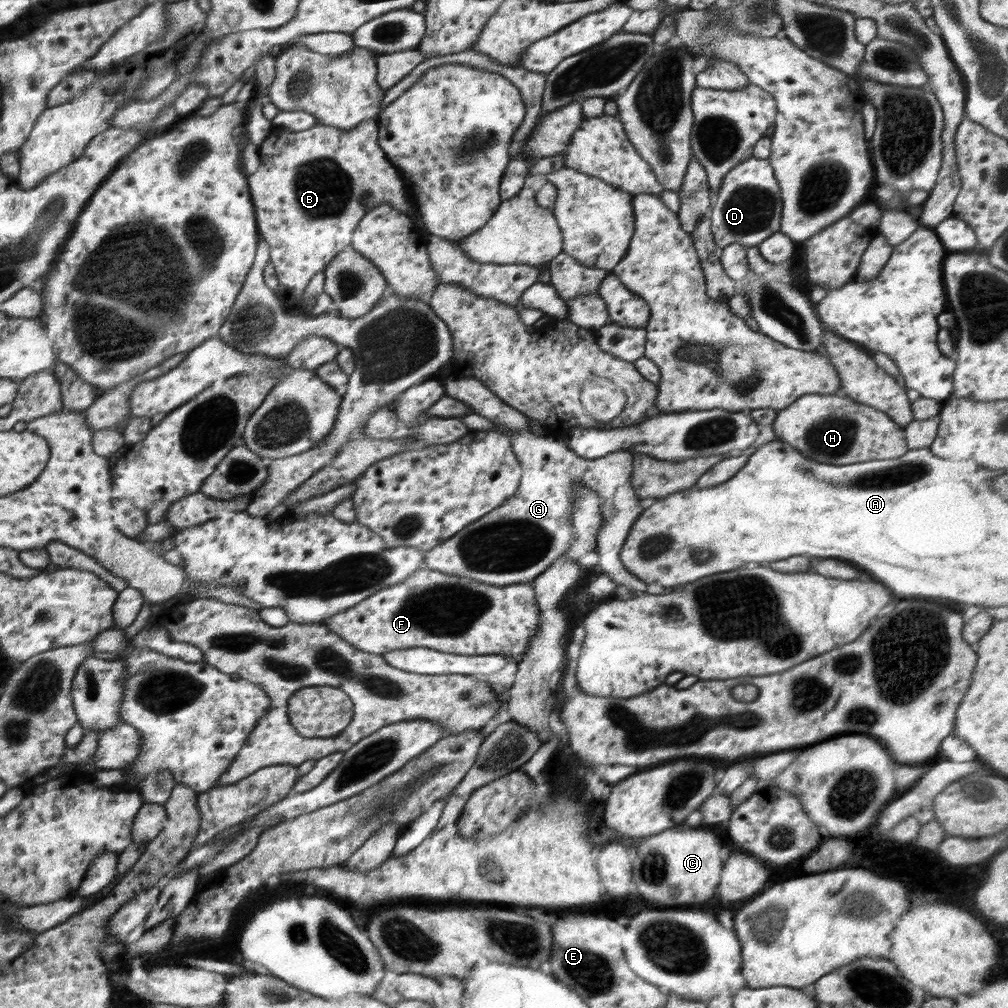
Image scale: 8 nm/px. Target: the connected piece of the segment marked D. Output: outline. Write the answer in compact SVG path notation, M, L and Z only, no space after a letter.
M754 156L743 160L723 176L717 197L712 202L711 231L720 250L738 243L744 247L757 246L779 231L782 197L769 159Z

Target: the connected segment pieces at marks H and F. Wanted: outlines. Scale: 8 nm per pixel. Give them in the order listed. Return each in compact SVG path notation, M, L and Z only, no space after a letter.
M837 393L800 395L789 407L777 411L772 428L776 439L787 442L806 458L824 464L895 459L909 451L904 429L885 412Z
M422 566L406 580L321 623L366 652L384 655L392 650L428 647L455 655L506 655L517 664L539 627L540 613L530 582L492 586Z

